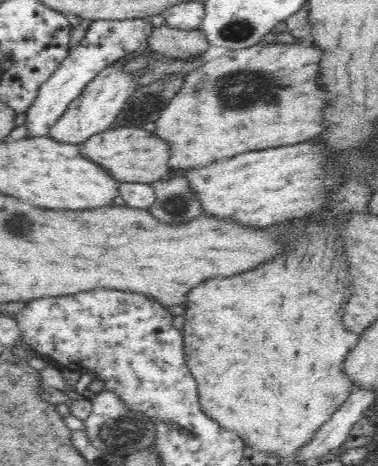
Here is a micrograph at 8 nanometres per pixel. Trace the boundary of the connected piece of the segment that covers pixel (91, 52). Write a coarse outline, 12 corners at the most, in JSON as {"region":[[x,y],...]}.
{"region":[[95,20],[26,110],[28,136],[49,136],[86,84],[154,28]]}

